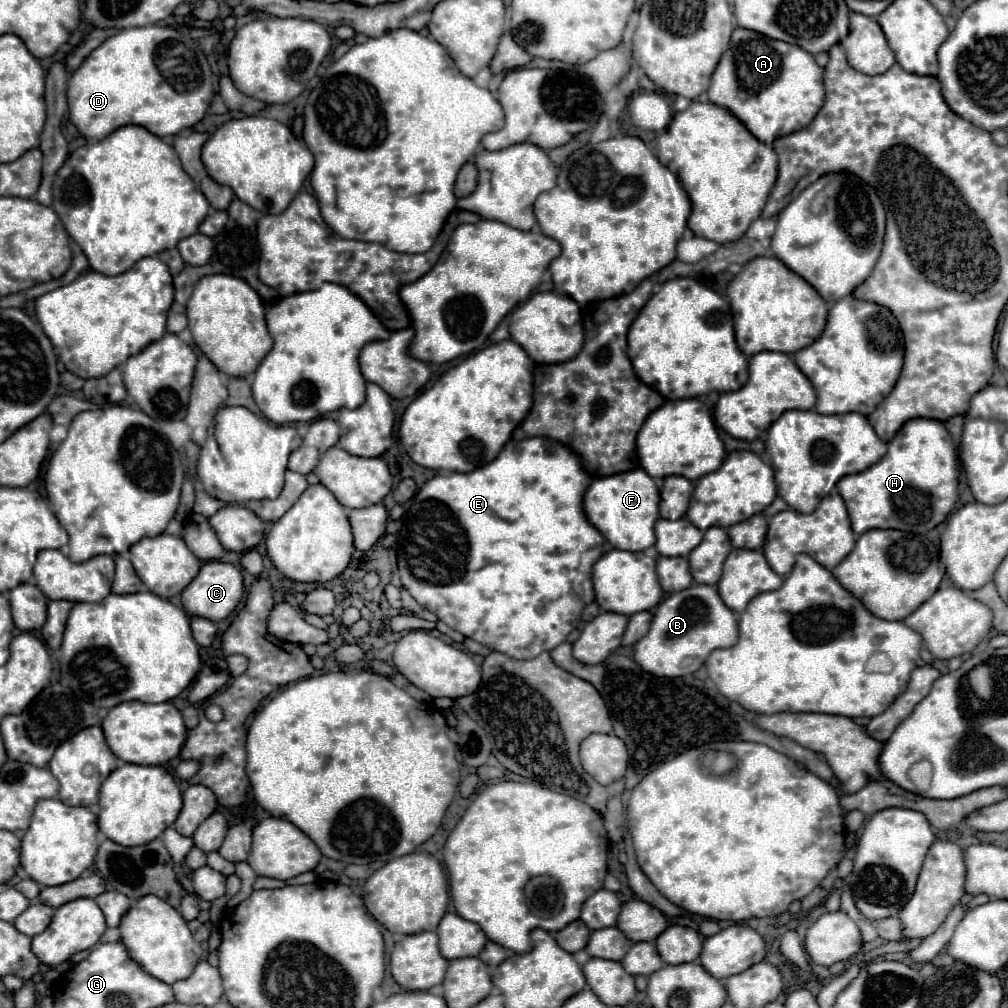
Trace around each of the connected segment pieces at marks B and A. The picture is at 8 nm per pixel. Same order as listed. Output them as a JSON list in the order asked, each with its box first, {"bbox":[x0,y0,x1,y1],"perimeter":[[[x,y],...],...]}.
[{"bbox":[633,585,737,677],"perimeter":[[[691,585],[665,599],[653,617],[649,633],[633,645],[635,661],[655,677],[683,677],[695,673],[715,649],[731,647],[737,641],[737,621],[717,593],[709,585]]]},{"bbox":[707,29,825,145],"perimeter":[[[735,29],[731,35],[731,45],[727,53],[723,53],[713,77],[711,77],[711,87],[707,91],[709,101],[729,109],[743,121],[743,125],[765,145],[771,145],[777,137],[785,137],[789,133],[795,133],[803,127],[807,127],[817,111],[823,105],[825,99],[825,89],[823,89],[823,69],[815,63],[813,55],[803,51],[797,45],[789,45],[765,35],[759,35],[749,29]]]}]

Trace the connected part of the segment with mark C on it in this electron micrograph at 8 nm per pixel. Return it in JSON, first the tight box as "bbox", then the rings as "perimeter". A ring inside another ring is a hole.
{"bbox":[181,561,245,621],"perimeter":[[[207,561],[199,569],[199,573],[191,581],[191,585],[187,585],[187,589],[181,593],[181,603],[183,603],[185,611],[191,615],[199,615],[209,621],[221,621],[235,611],[235,607],[239,605],[239,601],[243,597],[243,591],[245,591],[243,575],[235,565],[223,563],[223,561]]]}

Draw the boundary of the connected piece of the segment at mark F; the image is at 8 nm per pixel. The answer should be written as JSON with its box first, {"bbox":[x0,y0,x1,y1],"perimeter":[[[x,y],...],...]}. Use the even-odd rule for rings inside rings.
{"bbox":[583,469,659,551],"perimeter":[[[643,469],[595,479],[583,497],[583,509],[591,525],[595,525],[615,549],[645,551],[655,543],[653,525],[659,519],[659,489]]]}

